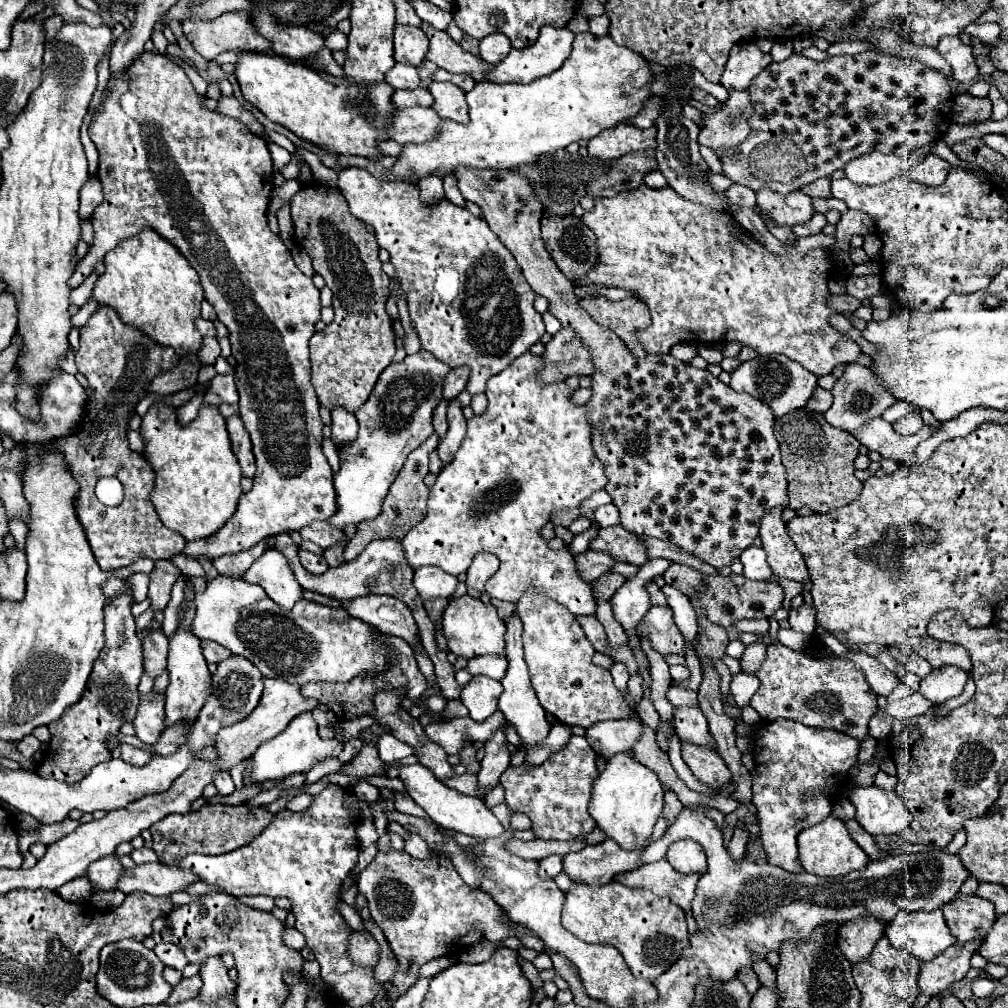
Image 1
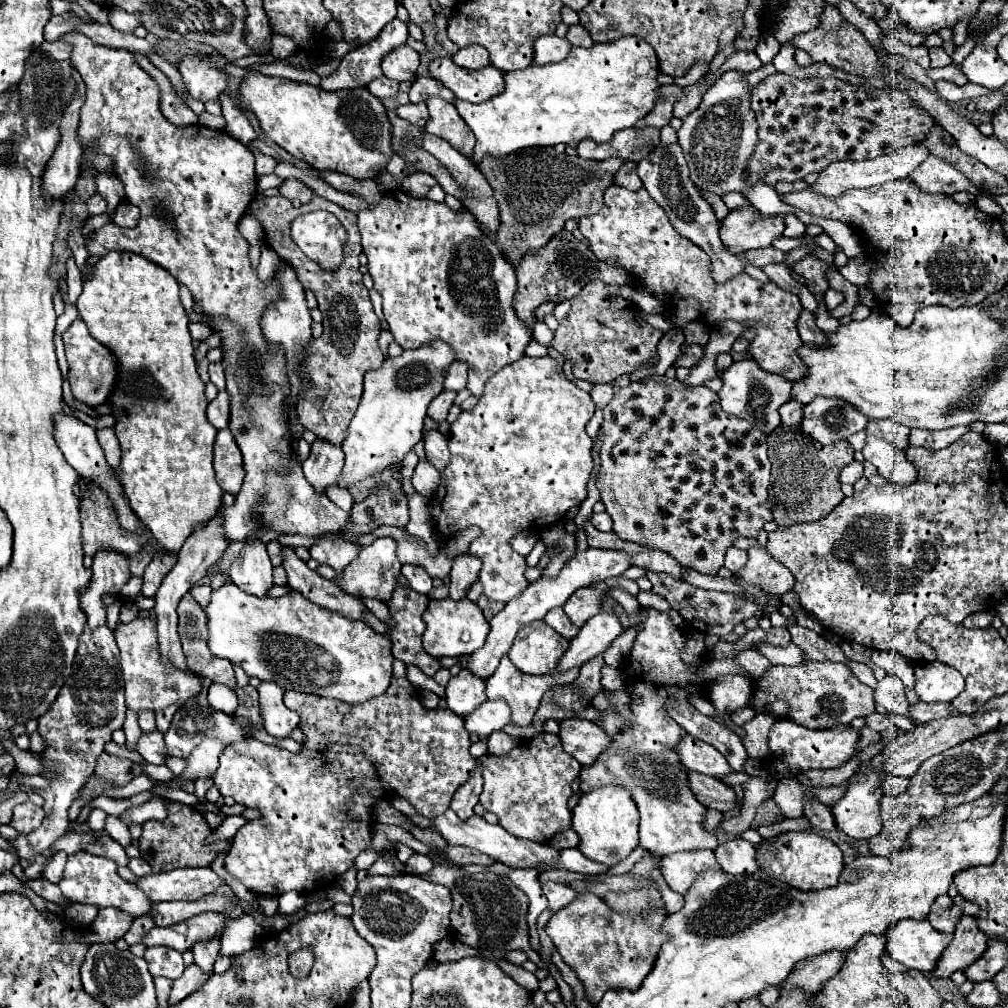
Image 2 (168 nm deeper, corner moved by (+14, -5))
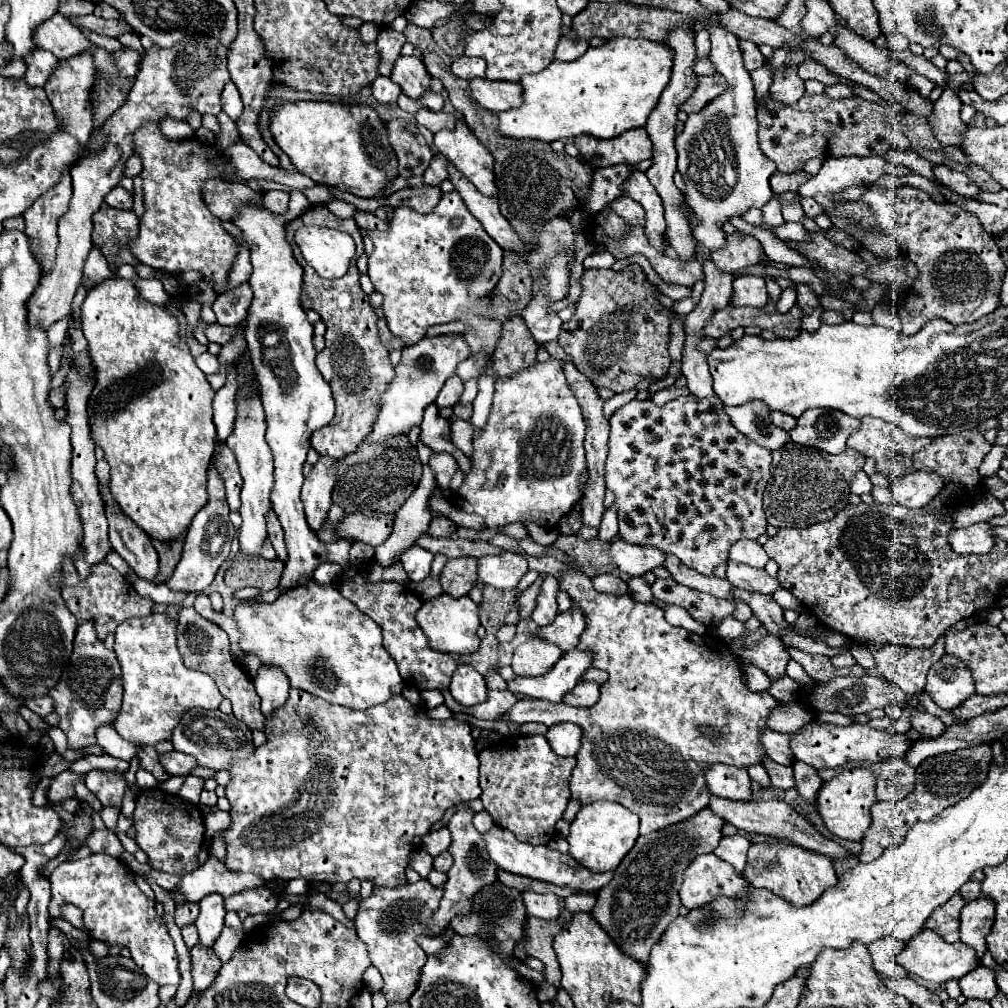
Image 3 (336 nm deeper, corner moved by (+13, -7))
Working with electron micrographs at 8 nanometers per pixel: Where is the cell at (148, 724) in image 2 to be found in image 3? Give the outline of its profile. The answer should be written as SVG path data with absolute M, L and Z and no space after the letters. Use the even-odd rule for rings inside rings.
M139 745L139 747L137 747L137 757L139 757L139 765L141 765L143 769L151 771L151 773L159 779L159 783L163 783L163 781L169 779L169 775L163 773L163 767L159 767L157 751L155 751L153 745Z

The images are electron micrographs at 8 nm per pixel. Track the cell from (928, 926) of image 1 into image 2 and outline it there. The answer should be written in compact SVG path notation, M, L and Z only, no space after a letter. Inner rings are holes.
M904 919L888 931L888 953L908 969L932 973L952 935L938 933L926 919Z

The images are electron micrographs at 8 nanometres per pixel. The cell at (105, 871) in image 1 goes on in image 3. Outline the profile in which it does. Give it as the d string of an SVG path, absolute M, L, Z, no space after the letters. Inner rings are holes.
M105 853L89 855L85 859L63 861L51 875L51 917L61 917L59 905L73 903L83 911L83 923L95 939L109 945L121 943L129 947L131 959L157 985L179 985L181 973L177 969L177 953L173 939L161 917L155 913L155 899L149 899L137 885L133 873L115 857Z

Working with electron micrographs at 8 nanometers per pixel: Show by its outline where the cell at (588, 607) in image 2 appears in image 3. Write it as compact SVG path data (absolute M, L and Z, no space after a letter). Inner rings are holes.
M571 607L565 613L559 613L551 625L539 627L537 635L563 647L563 651L569 651L571 647L579 645L579 637L583 631L585 631L585 613L579 607Z

